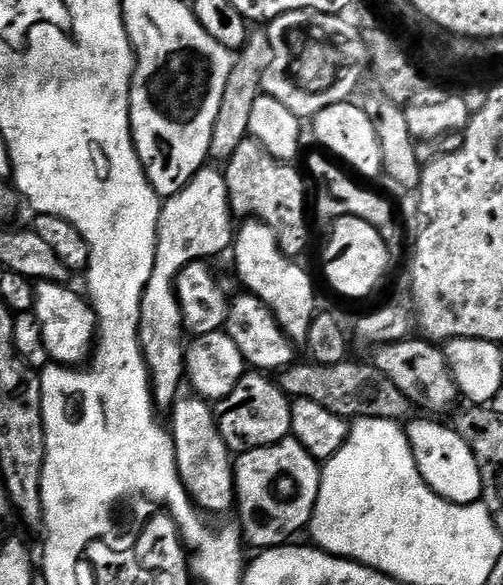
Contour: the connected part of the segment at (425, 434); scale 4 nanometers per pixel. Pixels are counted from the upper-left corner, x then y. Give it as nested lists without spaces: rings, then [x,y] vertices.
[[[411,420],[405,426],[406,437],[410,440],[412,455],[424,483],[436,496],[457,505],[472,505],[482,500],[482,480],[480,467],[464,439],[449,424],[441,425],[441,420]]]

